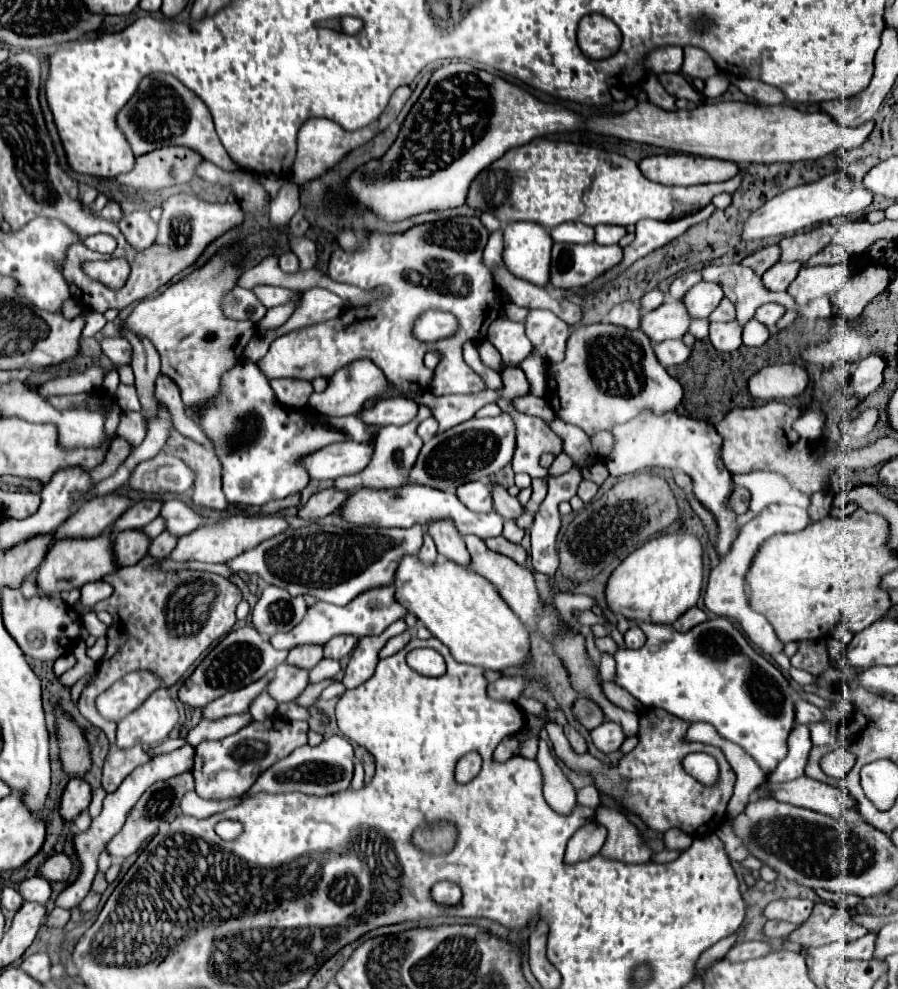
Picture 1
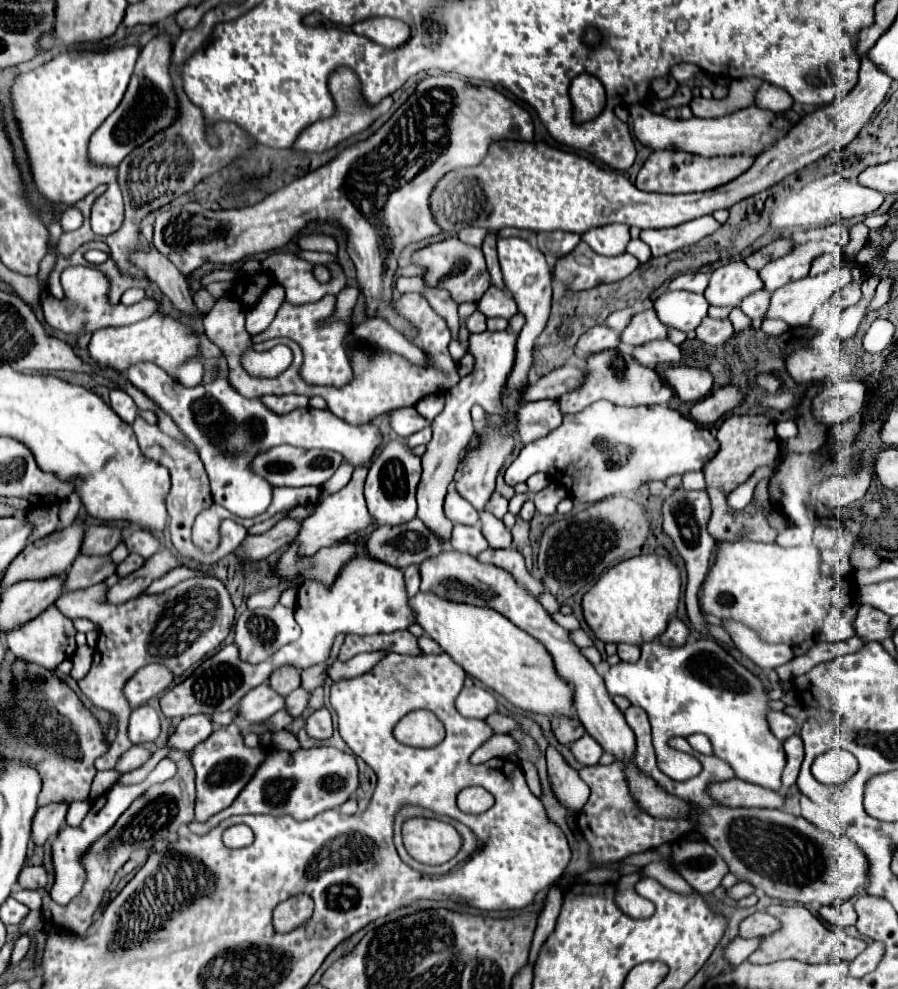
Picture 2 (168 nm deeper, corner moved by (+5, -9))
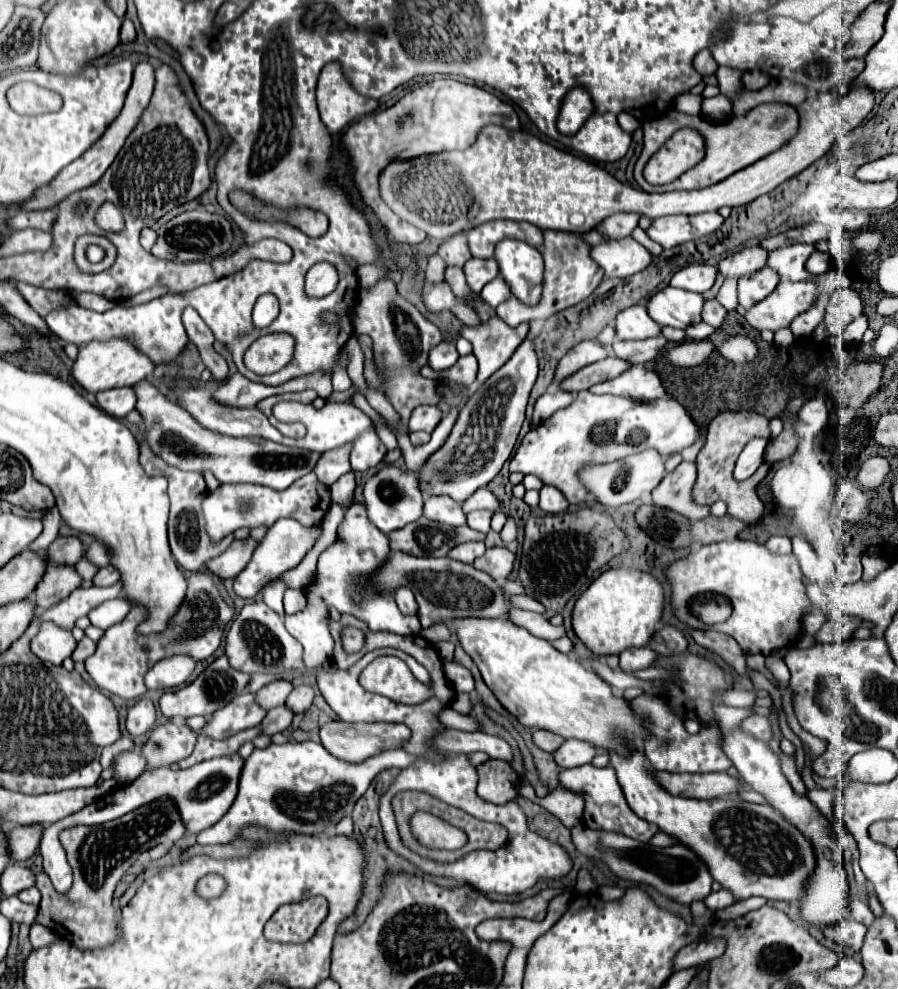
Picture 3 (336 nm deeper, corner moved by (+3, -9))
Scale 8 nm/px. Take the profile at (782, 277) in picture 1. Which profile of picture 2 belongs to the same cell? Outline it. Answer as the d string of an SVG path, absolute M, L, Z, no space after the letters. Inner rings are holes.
M811 241L811 243L805 243L805 245L799 245L795 249L791 249L789 255L781 257L781 259L775 259L771 263L767 263L767 267L763 267L759 271L759 277L763 279L767 291L777 291L779 287L791 283L791 281L797 281L797 279L803 279L807 277L809 273L809 267L811 267L811 261L823 253L835 253L835 255L841 255L841 249L827 241Z

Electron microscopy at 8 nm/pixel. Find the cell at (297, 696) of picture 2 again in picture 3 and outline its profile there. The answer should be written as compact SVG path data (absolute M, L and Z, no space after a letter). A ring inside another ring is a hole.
M283 705L267 711L265 719L261 721L261 735L275 735L285 731L291 725L291 719L293 719L293 713Z

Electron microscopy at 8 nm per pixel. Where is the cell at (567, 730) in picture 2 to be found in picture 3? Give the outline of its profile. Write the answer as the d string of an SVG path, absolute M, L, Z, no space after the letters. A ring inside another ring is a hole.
M533 729L533 743L547 753L555 753L557 747L563 743L563 737L549 733L549 731L543 731L543 729Z

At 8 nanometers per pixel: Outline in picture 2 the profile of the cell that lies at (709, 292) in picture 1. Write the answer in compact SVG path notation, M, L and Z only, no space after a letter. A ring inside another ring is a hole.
M667 291L655 301L657 317L679 331L697 329L699 323L707 317L709 303L701 293L691 291Z

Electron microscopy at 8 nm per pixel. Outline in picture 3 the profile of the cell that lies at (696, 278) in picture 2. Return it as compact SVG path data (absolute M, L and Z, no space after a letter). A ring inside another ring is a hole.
M687 265L671 277L671 287L705 293L713 287L717 277L717 269L713 265Z

